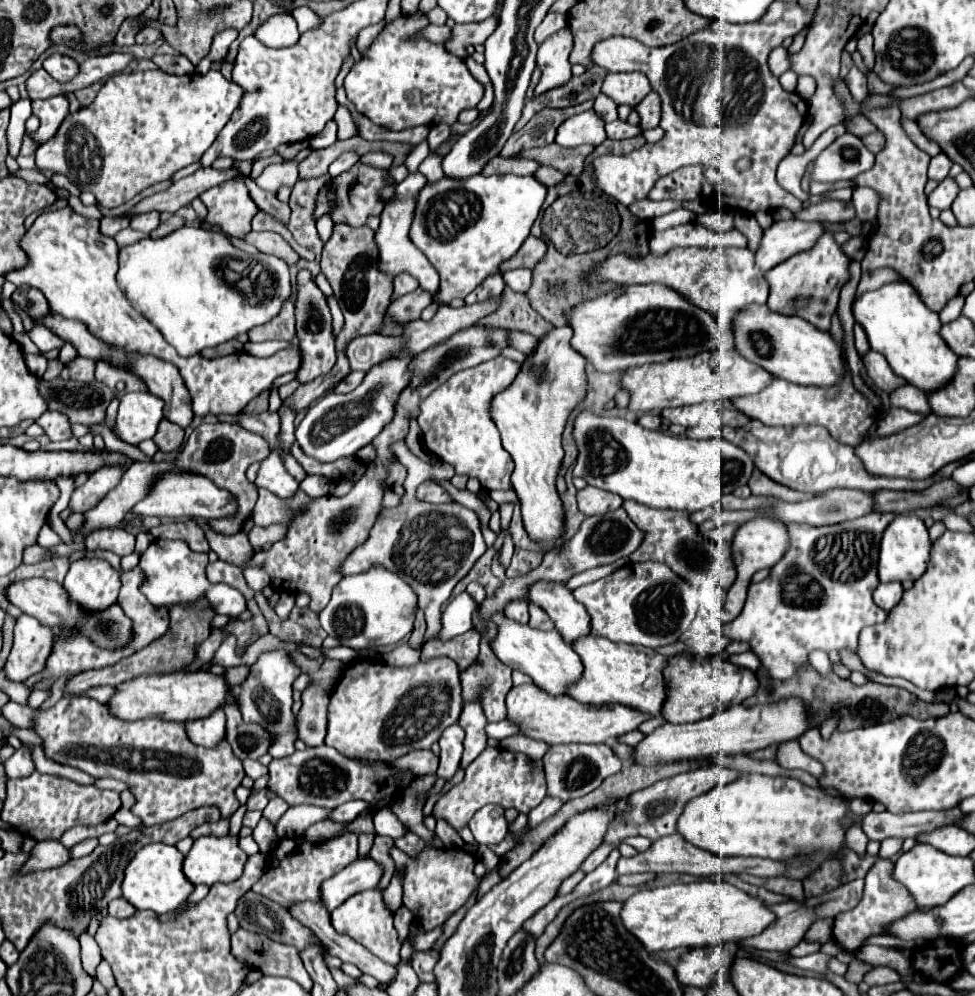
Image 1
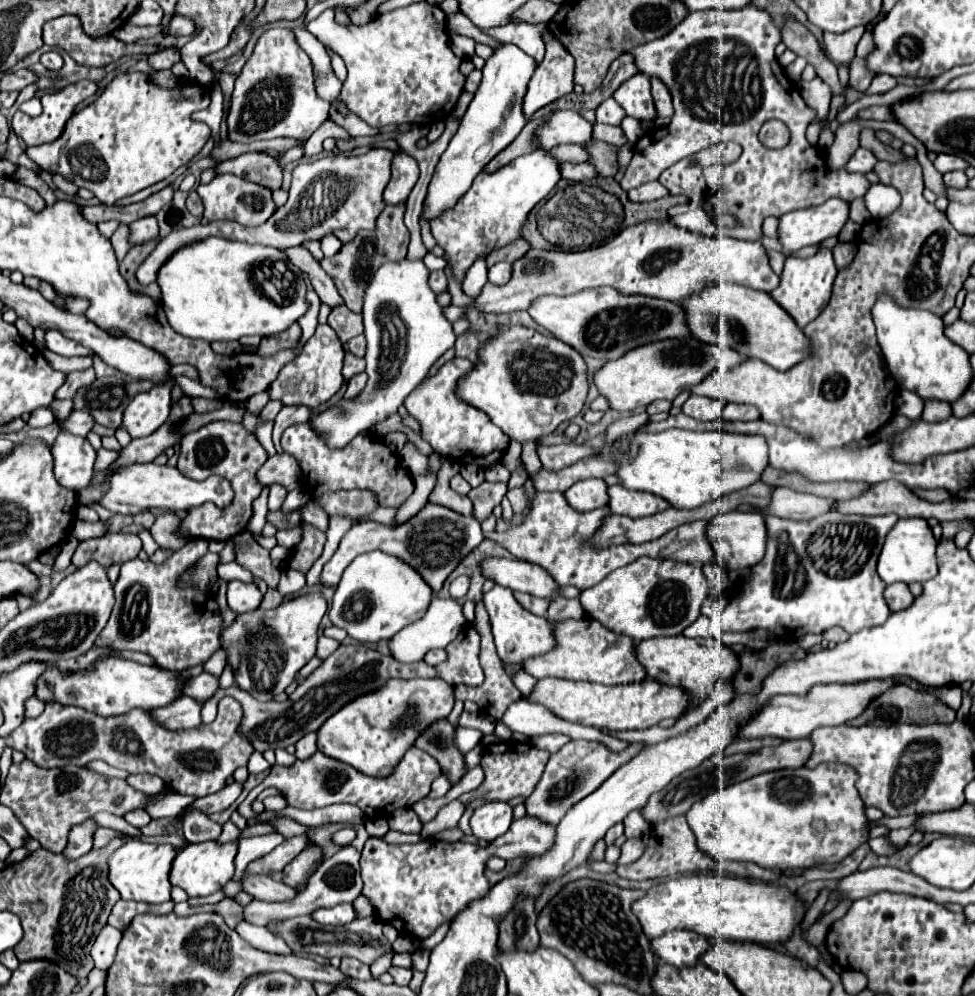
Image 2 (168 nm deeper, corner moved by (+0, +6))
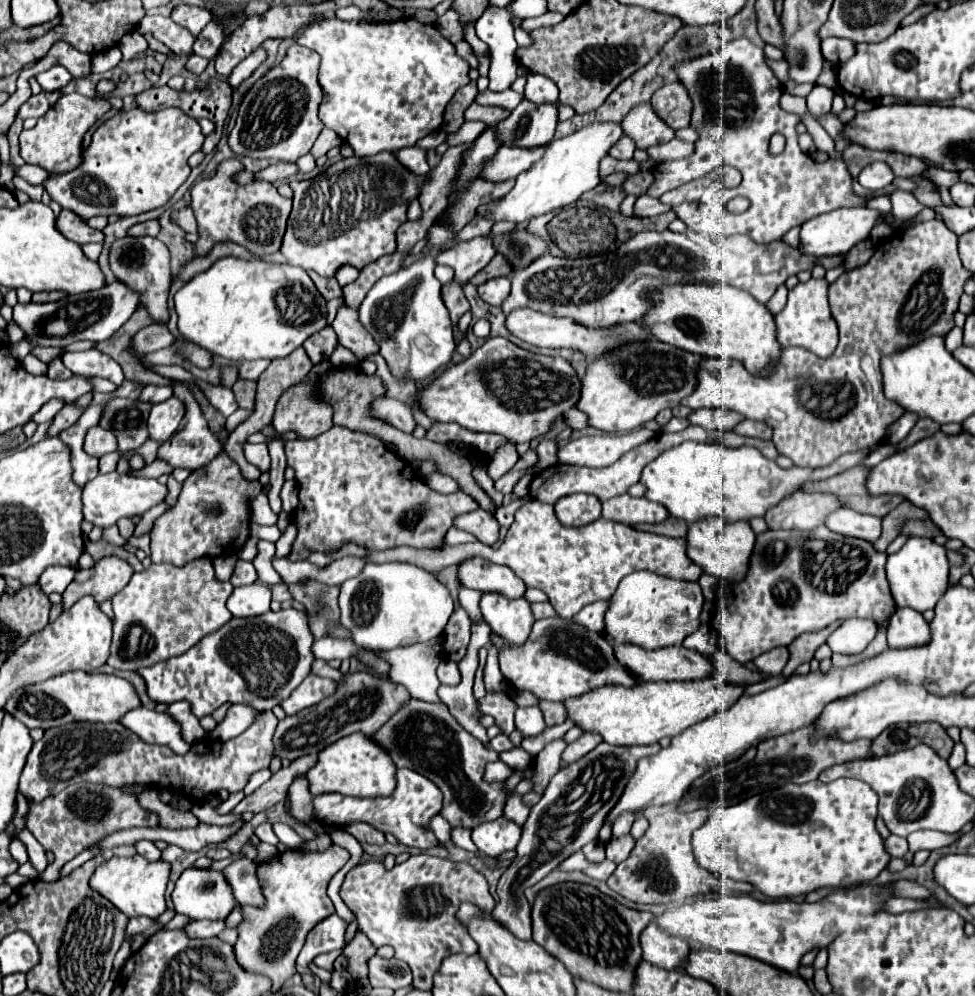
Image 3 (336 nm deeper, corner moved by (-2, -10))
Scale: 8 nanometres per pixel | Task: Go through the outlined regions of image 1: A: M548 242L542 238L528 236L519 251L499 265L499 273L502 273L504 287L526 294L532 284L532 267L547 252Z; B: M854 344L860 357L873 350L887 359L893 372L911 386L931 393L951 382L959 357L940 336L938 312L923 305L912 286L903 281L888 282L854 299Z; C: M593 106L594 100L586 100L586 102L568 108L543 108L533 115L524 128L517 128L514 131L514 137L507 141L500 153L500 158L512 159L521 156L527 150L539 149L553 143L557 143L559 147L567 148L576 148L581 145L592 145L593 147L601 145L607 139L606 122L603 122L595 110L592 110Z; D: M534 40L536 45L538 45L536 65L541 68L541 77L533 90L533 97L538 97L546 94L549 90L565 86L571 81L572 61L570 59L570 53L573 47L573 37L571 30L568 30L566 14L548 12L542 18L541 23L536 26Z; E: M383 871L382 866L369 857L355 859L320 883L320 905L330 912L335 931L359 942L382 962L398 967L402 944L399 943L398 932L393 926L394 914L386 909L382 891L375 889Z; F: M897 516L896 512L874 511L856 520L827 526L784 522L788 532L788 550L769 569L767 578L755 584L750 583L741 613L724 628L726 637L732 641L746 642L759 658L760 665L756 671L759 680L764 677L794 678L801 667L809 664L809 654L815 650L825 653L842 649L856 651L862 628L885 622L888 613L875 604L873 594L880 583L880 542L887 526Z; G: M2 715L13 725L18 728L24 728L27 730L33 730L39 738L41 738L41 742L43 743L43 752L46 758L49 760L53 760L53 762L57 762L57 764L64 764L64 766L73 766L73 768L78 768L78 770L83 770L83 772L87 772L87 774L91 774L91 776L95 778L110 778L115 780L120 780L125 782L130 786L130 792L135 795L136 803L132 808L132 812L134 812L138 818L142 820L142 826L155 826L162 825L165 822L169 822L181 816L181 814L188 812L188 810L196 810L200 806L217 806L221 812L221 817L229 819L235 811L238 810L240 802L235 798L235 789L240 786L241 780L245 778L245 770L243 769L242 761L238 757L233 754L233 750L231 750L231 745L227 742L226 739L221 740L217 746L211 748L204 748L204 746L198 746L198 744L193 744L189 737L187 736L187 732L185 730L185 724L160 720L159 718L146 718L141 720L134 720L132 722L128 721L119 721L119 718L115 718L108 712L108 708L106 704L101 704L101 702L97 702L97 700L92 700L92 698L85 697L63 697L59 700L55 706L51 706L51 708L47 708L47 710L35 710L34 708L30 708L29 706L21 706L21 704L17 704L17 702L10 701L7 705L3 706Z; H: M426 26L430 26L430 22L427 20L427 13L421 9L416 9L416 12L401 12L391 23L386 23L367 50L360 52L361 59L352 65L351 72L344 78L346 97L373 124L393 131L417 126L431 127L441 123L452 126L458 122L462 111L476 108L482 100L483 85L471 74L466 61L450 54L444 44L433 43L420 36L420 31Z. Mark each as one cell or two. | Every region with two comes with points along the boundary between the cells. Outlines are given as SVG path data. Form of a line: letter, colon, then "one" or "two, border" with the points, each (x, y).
A: two, border (531, 269), (528, 267), (517, 267), (507, 269), (502, 273)
B: two, border (856, 322), (866, 333), (871, 349)
C: two, border (591, 110), (586, 109), (571, 115), (556, 130), (555, 142)
D: two, border (567, 27), (563, 26), (538, 45)
E: two, border (374, 889), (369, 888), (355, 893), (330, 912)
F: one
G: one
H: one

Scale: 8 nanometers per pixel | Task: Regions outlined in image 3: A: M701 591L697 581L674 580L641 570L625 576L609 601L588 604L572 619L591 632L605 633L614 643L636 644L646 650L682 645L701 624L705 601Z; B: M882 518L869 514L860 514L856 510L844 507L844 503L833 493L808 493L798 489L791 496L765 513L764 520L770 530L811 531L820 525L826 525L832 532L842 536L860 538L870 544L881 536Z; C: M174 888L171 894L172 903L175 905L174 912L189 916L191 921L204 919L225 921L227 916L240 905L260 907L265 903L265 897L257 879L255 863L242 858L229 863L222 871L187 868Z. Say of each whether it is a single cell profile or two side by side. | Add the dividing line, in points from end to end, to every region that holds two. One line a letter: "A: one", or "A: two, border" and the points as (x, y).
A: two, border (608, 601), (608, 606), (604, 613), (604, 632)
B: two, border (844, 507), (833, 511), (825, 519), (824, 524)
C: two, border (222, 871), (221, 873), (239, 905)

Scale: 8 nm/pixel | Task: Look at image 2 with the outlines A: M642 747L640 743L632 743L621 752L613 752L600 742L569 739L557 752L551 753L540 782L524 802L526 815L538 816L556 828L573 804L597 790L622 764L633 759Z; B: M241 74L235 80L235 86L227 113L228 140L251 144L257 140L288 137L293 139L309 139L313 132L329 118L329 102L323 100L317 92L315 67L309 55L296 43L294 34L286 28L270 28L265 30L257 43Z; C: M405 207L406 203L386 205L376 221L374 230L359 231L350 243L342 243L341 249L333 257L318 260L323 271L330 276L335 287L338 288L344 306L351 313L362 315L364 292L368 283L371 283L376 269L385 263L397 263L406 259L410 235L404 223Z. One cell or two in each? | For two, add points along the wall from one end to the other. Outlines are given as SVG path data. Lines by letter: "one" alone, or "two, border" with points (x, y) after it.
A: one
B: one
C: one

